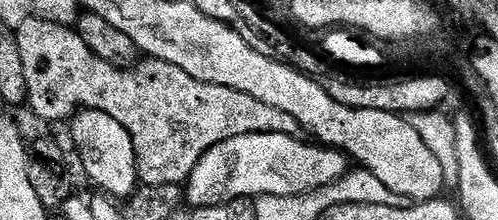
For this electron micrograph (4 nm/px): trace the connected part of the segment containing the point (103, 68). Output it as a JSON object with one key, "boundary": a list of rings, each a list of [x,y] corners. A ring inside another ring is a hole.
{"boundary":[[[25,20],[17,25],[20,62],[24,64],[24,82],[26,99],[31,108],[42,120],[69,121],[81,109],[103,111],[111,118],[116,118],[131,135],[135,147],[135,158],[138,163],[138,179],[145,187],[168,186],[169,184],[185,185],[192,174],[196,162],[212,146],[240,134],[276,134],[295,135],[300,126],[290,114],[276,110],[276,106],[267,106],[260,98],[232,90],[228,86],[216,86],[184,74],[180,66],[172,66],[163,60],[143,59],[130,68],[117,68],[97,57],[84,44],[80,34],[65,24],[53,24],[50,20]]]}

